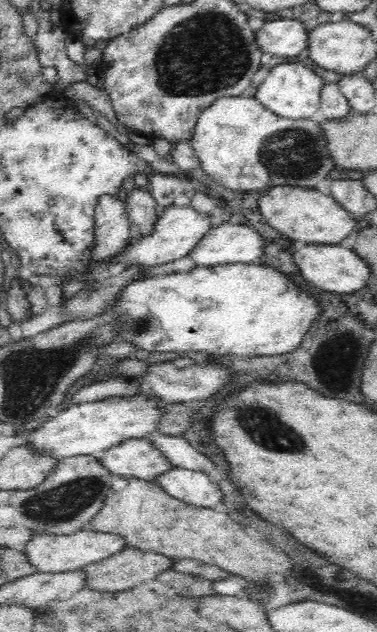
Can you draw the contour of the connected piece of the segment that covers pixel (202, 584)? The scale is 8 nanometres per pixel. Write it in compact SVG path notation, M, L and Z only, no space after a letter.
M166 570L166 572L162 572L158 576L158 581L172 587L176 591L176 594L180 596L184 595L195 600L217 594L213 587L213 582L197 575Z

